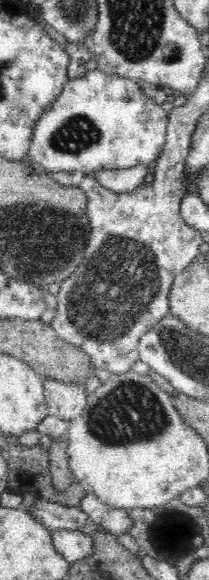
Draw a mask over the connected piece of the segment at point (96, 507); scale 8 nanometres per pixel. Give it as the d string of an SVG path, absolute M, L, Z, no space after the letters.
M92 492L82 498L79 507L99 526L100 530L104 529L115 537L128 534L134 528L134 517L130 515L129 509L105 505Z

